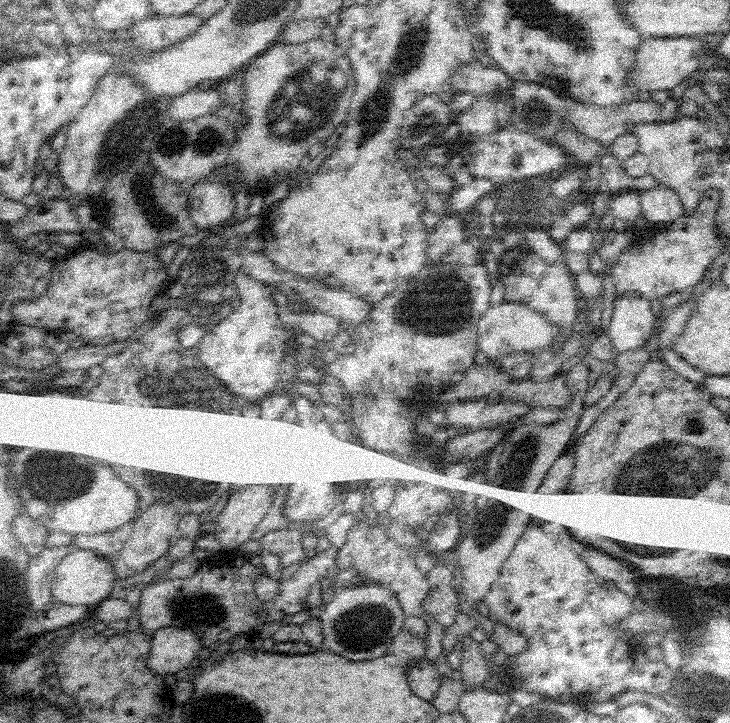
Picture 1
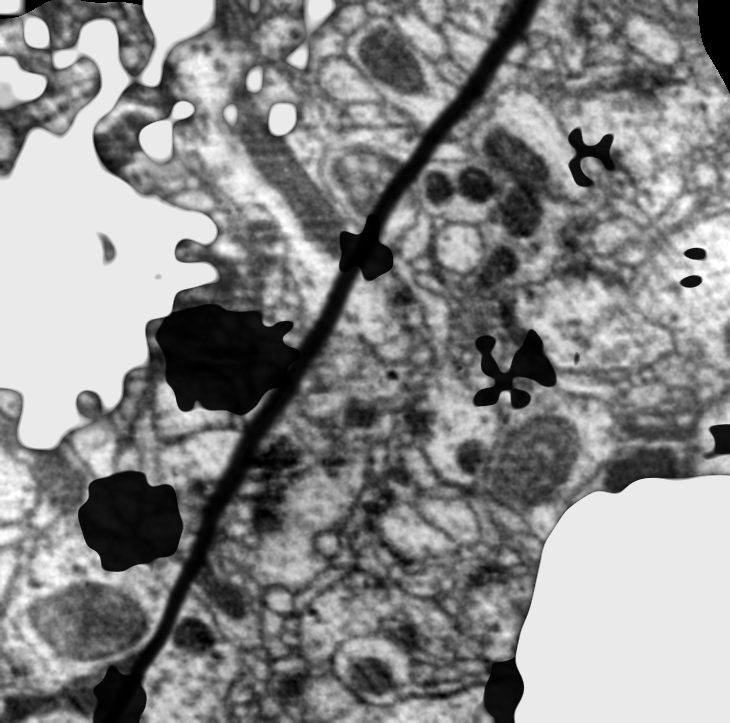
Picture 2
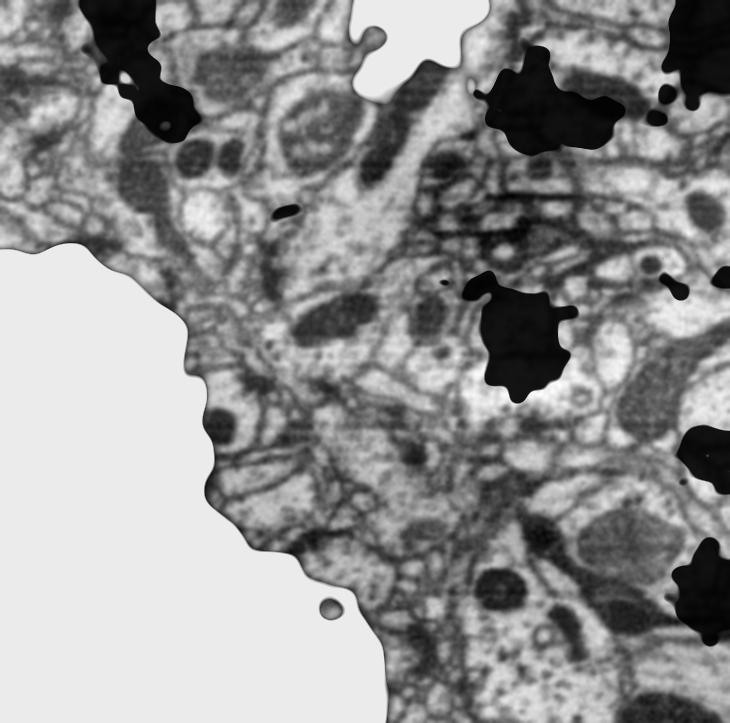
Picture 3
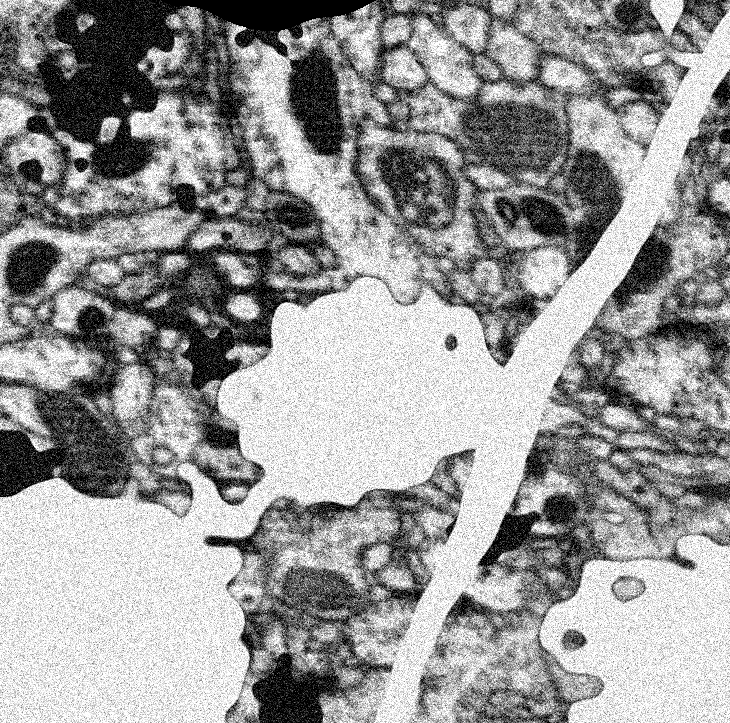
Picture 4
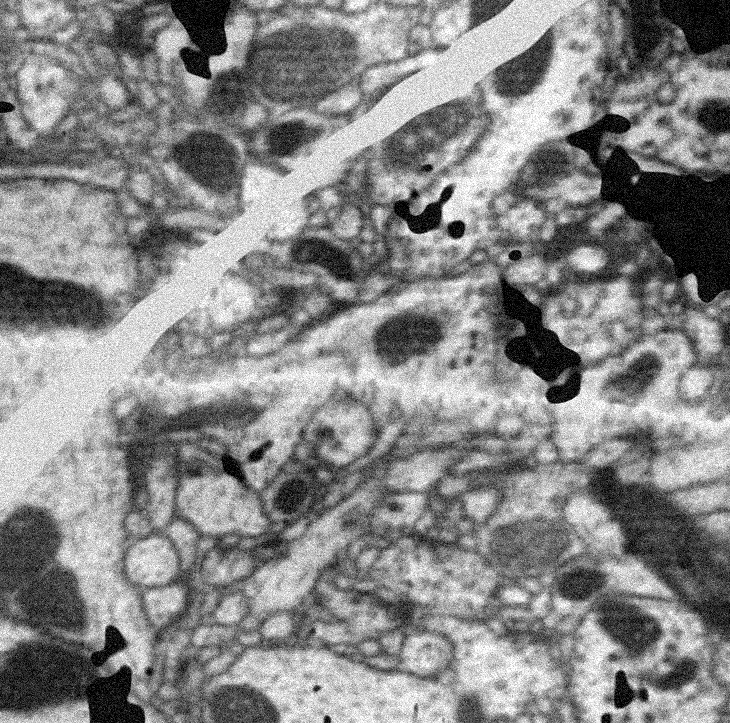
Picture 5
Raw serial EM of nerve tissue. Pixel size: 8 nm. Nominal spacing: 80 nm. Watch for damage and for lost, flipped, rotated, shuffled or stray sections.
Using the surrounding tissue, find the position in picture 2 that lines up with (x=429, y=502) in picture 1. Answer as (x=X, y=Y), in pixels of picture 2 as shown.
(x=284, y=566)

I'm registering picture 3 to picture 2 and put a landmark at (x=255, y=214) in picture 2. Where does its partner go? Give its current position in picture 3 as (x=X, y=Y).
(x=438, y=151)

